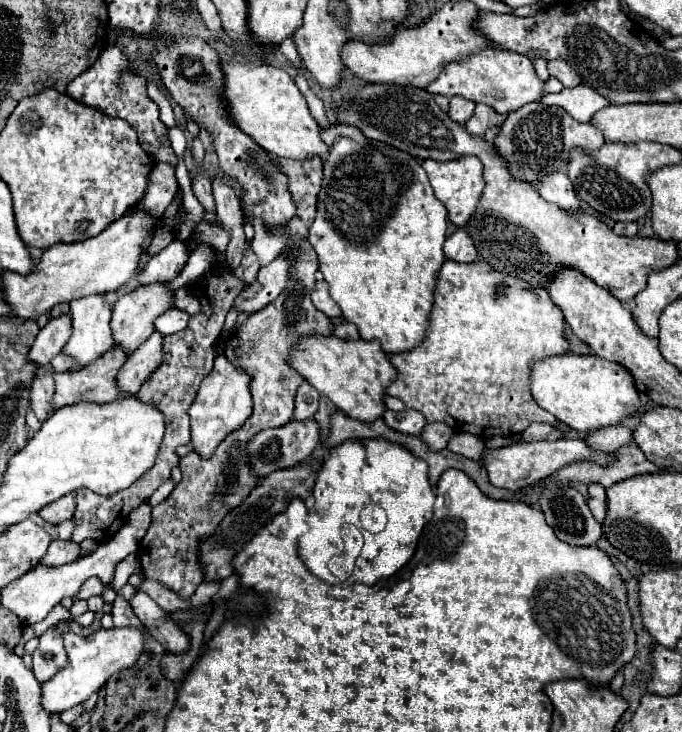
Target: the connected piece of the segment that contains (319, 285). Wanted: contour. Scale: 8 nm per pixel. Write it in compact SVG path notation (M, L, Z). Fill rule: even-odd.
M323 280L321 282L315 282L315 286L311 290L311 300L313 300L315 308L321 310L323 314L327 314L329 318L341 316L341 308L333 302L333 298L327 292L327 282L323 282Z

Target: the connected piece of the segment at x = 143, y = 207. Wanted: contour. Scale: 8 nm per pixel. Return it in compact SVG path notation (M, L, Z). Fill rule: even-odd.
M155 164L149 172L147 182L149 184L147 184L145 196L137 202L137 206L133 210L145 212L151 218L159 220L179 188L177 178L175 178L175 170L169 164Z

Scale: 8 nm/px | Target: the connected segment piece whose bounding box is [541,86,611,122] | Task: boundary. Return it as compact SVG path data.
M577 86L577 90L563 90L559 94L546 94L541 102L546 106L561 106L581 122L589 122L595 112L611 104L605 96L587 86Z

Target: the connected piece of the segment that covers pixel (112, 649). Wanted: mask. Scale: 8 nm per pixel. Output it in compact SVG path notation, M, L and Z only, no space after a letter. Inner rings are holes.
M67 622L59 624L57 630L61 630L61 634L63 634L69 660L53 678L49 678L47 682L41 684L41 708L49 716L85 702L117 670L133 666L133 662L139 658L139 654L143 650L143 630L131 630L131 628L105 630L105 628L101 628L93 634L89 634L87 638L71 634L67 630Z

